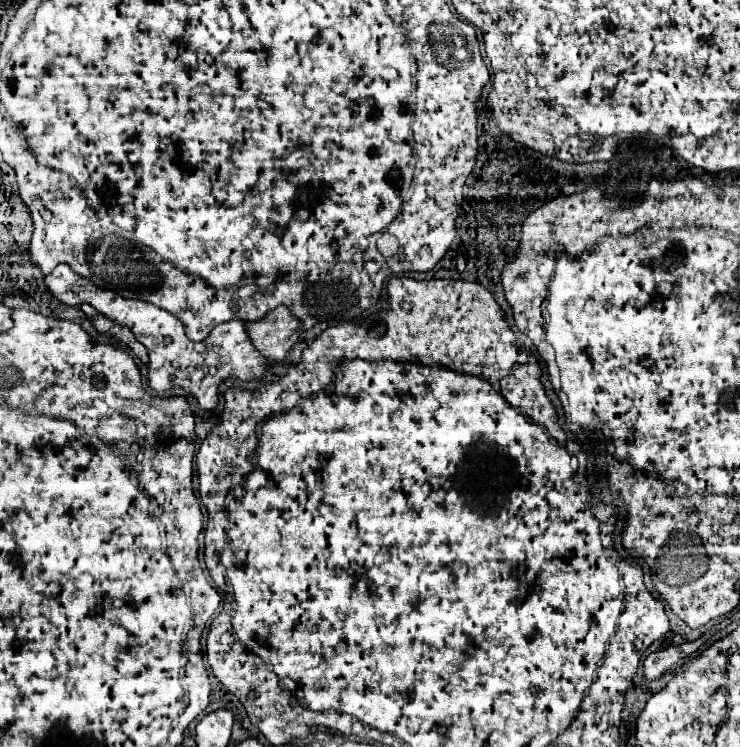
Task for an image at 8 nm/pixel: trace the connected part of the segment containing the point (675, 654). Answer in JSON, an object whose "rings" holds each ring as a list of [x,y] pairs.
{"rings":[[[670,645],[657,653],[651,653],[647,659],[645,659],[645,663],[643,663],[643,667],[645,667],[645,679],[647,681],[651,681],[651,679],[655,679],[655,677],[663,677],[673,665],[676,665],[683,658],[689,657],[684,650],[681,648],[681,645],[674,646]]]}

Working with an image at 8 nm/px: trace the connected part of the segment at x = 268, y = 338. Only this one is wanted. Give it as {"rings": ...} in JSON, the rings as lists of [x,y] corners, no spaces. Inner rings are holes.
{"rings":[[[279,305],[259,321],[247,323],[253,345],[273,361],[285,361],[287,353],[299,339],[299,329],[301,321],[285,305]]]}

